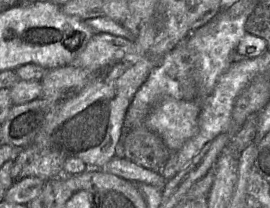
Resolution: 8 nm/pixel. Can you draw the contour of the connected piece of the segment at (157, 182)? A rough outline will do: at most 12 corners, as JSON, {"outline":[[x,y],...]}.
{"outline":[[114,156],[100,169],[160,191],[159,171]]}

